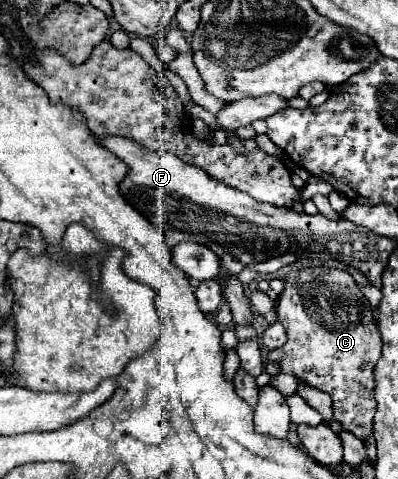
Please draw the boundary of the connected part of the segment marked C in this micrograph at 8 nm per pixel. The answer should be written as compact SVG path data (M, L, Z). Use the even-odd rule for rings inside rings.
M306 269L294 271L286 277L286 289L280 295L278 305L278 319L288 331L288 343L280 349L268 353L268 363L278 363L282 373L294 375L298 381L316 387L328 393L334 401L334 419L342 423L342 427L354 433L360 439L372 435L372 419L376 413L376 399L374 399L374 377L372 369L382 351L380 331L376 327L374 309L370 307L368 299L364 297L362 289L356 285L354 277L344 269Z

